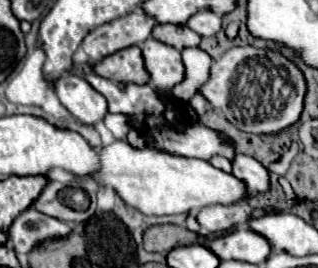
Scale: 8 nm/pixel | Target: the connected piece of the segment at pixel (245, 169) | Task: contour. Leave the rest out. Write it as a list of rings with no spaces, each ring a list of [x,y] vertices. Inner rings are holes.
[[[237,153],[231,163],[233,163],[231,173],[237,179],[243,179],[249,189],[257,189],[257,191],[267,191],[269,189],[269,171],[259,161],[255,161],[249,155]]]

